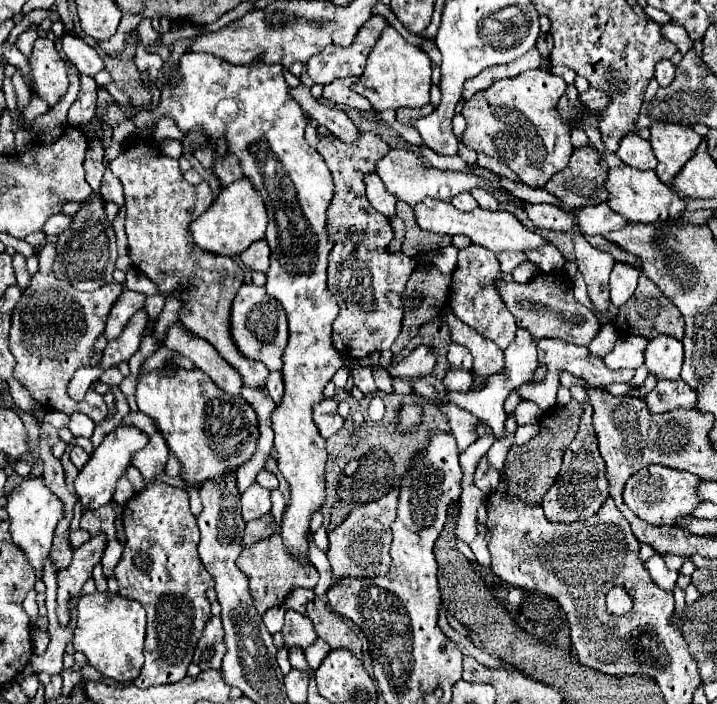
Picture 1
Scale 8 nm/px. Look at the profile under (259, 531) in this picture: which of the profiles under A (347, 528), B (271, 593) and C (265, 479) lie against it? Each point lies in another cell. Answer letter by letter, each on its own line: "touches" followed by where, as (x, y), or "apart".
A: apart
B: touches (261, 539)
C: apart

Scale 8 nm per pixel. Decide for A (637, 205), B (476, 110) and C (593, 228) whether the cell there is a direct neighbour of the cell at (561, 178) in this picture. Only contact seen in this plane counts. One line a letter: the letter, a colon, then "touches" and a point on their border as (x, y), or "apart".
A: touches (605, 186)
B: touches (559, 171)
C: touches (592, 205)

